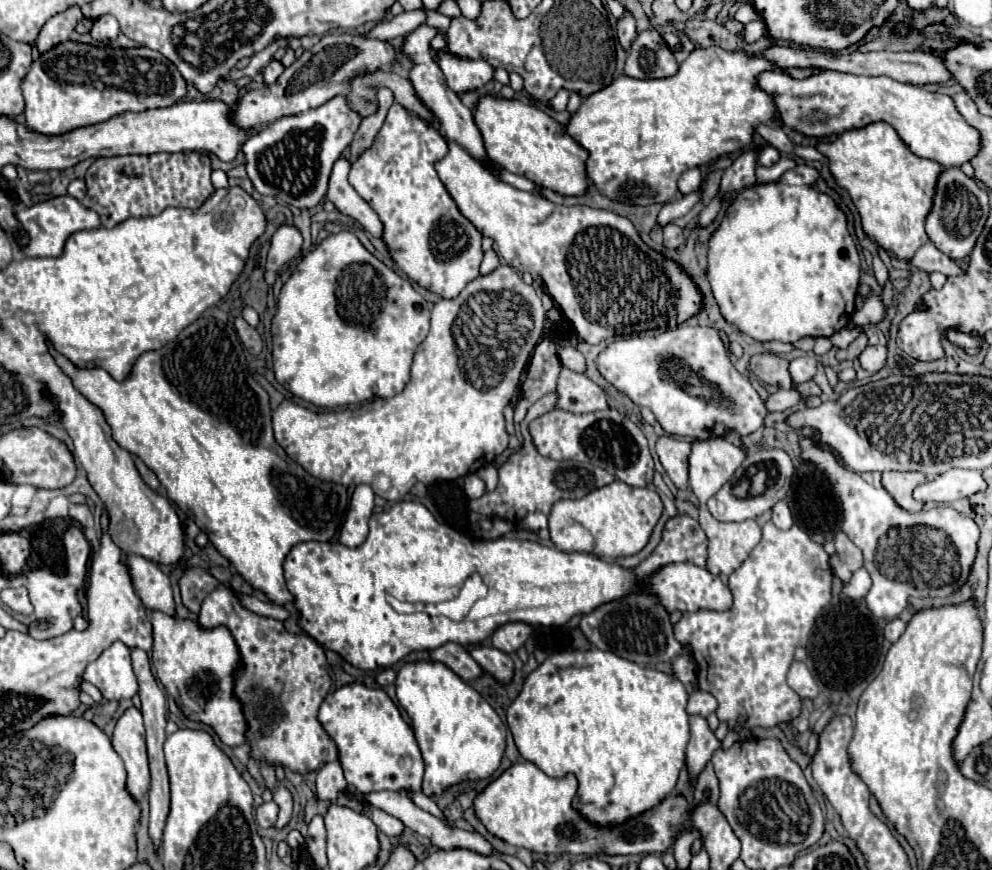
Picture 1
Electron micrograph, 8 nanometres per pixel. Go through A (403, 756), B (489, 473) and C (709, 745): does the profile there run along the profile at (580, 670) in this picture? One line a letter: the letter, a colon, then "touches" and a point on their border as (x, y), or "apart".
A: apart
B: apart
C: touches (688, 741)

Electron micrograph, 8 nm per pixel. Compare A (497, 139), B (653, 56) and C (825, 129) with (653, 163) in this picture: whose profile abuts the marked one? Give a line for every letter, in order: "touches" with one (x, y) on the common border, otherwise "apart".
A: touches (583, 148)
B: touches (651, 78)
C: touches (766, 91)

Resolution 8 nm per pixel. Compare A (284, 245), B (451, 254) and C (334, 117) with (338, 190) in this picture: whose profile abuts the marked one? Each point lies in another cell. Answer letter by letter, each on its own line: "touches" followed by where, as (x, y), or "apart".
A: apart
B: touches (365, 201)
C: touches (329, 177)

